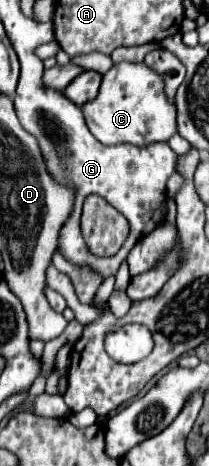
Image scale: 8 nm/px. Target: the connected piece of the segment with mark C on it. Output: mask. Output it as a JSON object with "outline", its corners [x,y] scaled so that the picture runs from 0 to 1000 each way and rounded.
{"outline":[[[545,137],[498,159],[469,206],[402,223],[392,236],[431,283],[507,313],[584,305],[708,313],[727,305],[804,305],[842,288],[842,227],[794,215],[775,167],[699,137]]]}

